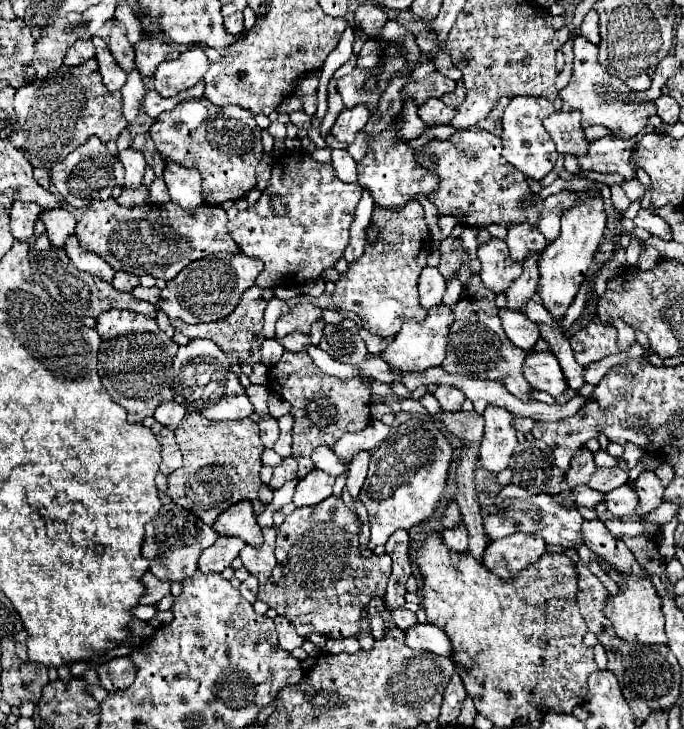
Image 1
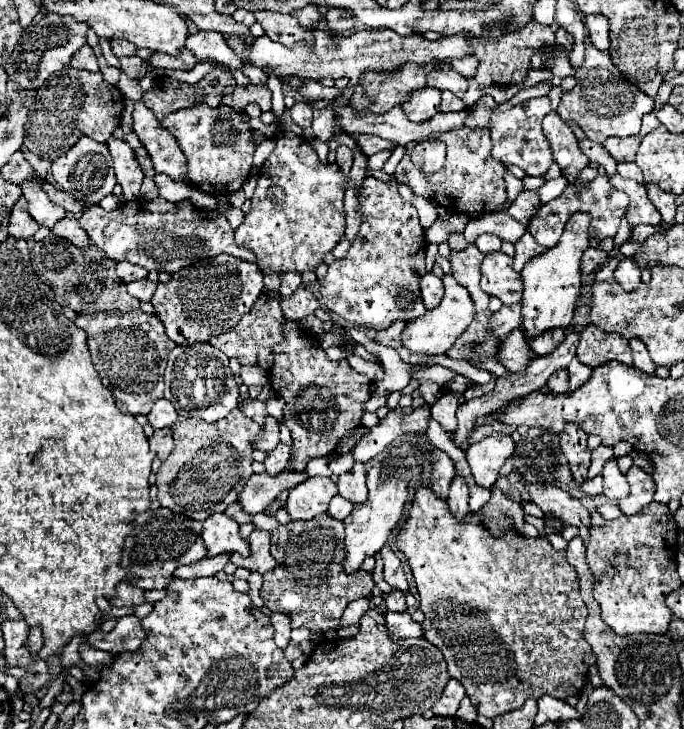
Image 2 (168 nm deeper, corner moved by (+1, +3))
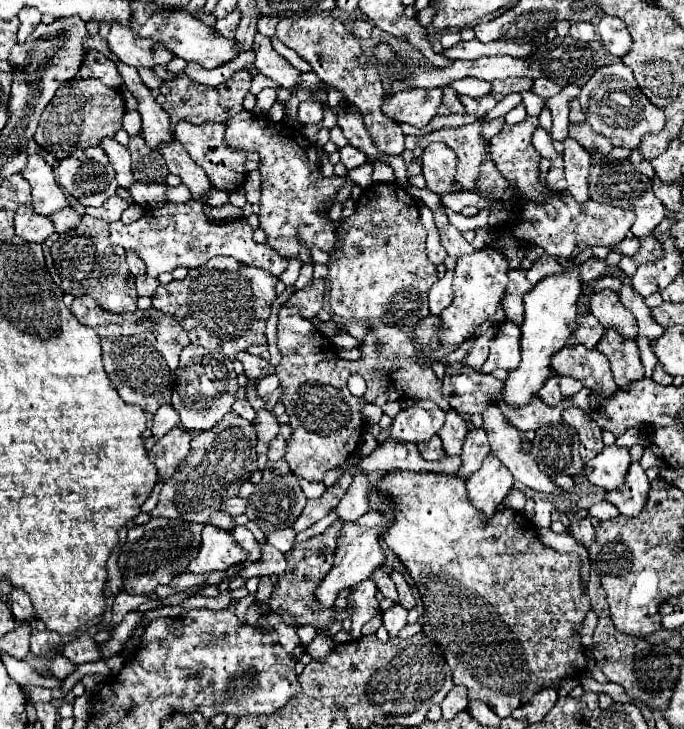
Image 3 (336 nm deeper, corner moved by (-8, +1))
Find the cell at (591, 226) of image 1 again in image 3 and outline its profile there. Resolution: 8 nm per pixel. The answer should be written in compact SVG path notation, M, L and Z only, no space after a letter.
M579 267L565 269L559 277L545 277L525 297L525 319L521 323L521 361L503 383L503 401L511 407L527 405L551 375L551 357L565 347L577 329L577 297L581 293Z

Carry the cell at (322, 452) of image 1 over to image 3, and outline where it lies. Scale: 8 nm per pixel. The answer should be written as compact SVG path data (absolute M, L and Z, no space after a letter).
M419 401L393 417L391 437L407 443L429 441L445 423L445 411L433 401Z

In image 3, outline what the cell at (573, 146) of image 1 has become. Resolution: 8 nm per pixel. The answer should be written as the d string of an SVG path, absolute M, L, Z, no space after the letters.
M567 137L563 141L565 145L565 179L567 179L567 189L569 193L581 203L589 199L587 193L587 177L589 177L589 167L591 167L591 159L589 153L571 137Z

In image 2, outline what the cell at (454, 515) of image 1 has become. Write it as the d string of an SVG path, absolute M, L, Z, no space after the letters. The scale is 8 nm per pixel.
M434 449L434 457L432 457L432 491L442 499L442 501L448 501L448 491L450 491L450 483L454 479L454 463L452 459L440 451L440 449Z

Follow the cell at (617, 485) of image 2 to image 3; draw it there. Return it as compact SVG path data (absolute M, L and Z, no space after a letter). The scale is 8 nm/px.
M605 445L597 457L585 463L583 475L589 483L603 487L603 489L615 489L623 485L623 477L627 475L627 469L631 465L629 447L619 445Z

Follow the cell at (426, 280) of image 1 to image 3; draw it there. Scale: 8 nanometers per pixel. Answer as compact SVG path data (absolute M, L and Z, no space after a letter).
M447 271L443 279L439 279L431 291L429 291L429 311L431 315L441 315L443 309L447 309L453 301L453 289L451 289L451 281L453 281L453 271Z

